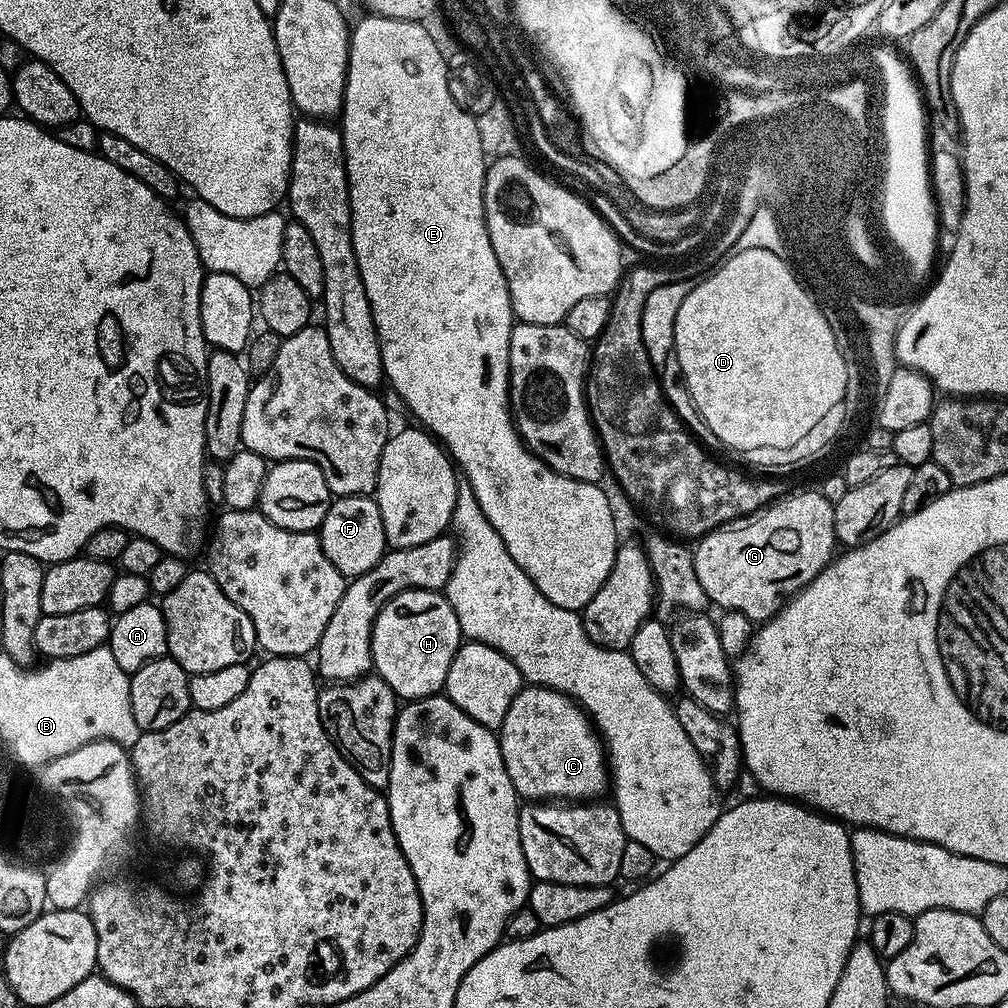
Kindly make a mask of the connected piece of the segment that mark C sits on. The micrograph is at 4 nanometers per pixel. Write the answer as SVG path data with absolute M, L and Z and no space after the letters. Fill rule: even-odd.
M535 686L522 687L506 711L505 720L498 729L498 739L506 774L510 774L517 797L525 801L592 802L609 791L610 769L600 733L592 727L588 713L561 692Z

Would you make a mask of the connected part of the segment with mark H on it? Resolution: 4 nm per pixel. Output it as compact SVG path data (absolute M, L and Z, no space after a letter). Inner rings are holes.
M411 588L382 606L372 627L372 667L401 701L435 696L445 687L451 663L462 643L458 618L443 591Z

